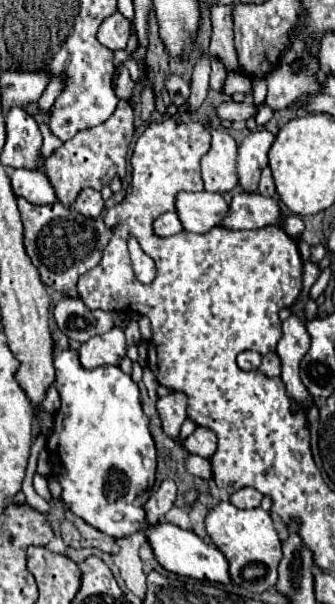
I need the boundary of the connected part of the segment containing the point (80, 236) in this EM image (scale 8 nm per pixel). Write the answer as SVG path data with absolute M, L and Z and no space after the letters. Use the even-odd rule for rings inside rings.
M19 197L17 203L25 225L25 249L35 267L39 269L41 281L53 287L55 291L63 293L65 297L77 299L79 297L75 289L77 279L101 261L103 249L107 247L113 229L109 229L101 217L99 219L83 217L75 209L65 209L59 201L55 201L53 205L35 207L23 197Z

